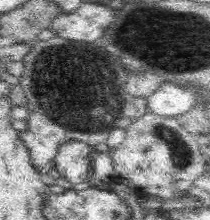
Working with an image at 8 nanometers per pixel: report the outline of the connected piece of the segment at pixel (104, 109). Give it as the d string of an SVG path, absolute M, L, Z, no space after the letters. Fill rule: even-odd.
M58 36L47 40L36 38L28 44L28 51L22 56L24 69L17 83L22 86L27 98L28 129L25 132L18 131L16 135L29 153L29 161L39 178L52 171L54 157L61 143L77 139L93 148L96 144L105 142L113 127L127 128L147 113L144 99L133 98L124 91L124 84L129 76L125 76L121 64L99 52L99 48L85 48L85 44Z

